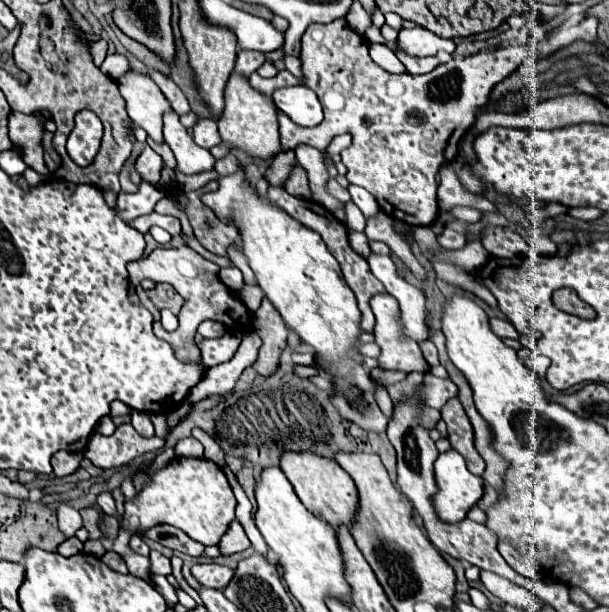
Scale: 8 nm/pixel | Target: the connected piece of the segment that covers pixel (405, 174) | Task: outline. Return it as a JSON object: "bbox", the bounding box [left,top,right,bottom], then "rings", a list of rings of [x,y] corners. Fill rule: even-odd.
{"bbox":[250,22,524,226],"rings":[[[330,22],[308,26],[302,36],[302,70],[304,79],[297,79],[288,70],[281,70],[272,78],[250,76],[250,84],[262,94],[272,94],[272,90],[288,85],[305,85],[318,94],[318,100],[324,108],[324,120],[314,128],[292,126],[284,114],[278,116],[280,122],[280,152],[296,150],[298,144],[314,146],[314,136],[338,136],[350,134],[352,146],[342,150],[342,162],[348,166],[346,178],[350,184],[366,188],[380,204],[380,208],[410,226],[430,226],[438,216],[436,200],[436,174],[442,164],[452,162],[458,154],[460,138],[476,122],[480,108],[488,104],[488,94],[492,88],[508,78],[524,60],[518,46],[500,48],[494,52],[478,52],[466,58],[452,58],[446,64],[438,64],[432,72],[412,76],[412,74],[390,74],[382,70],[368,54],[368,42],[364,36],[356,34],[346,22]]]}

